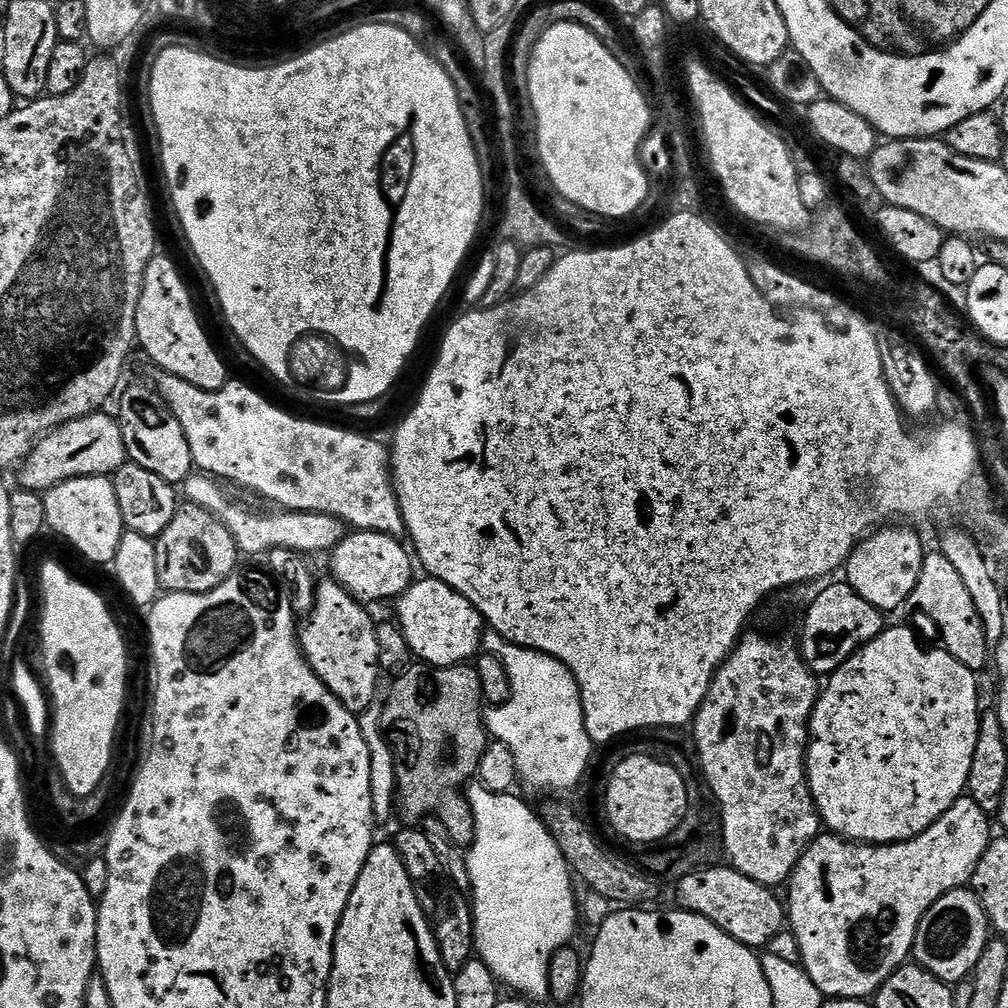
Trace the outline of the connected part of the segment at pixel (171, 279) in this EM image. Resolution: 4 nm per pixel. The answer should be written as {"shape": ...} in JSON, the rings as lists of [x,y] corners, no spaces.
{"shape":[[[157,254],[146,266],[136,315],[139,347],[144,347],[145,354],[157,364],[160,372],[174,374],[202,390],[218,390],[230,379],[225,357],[216,353],[211,338],[204,333],[200,316],[192,305],[192,296],[188,293],[188,284],[184,281],[185,273],[181,265],[171,258]]]}

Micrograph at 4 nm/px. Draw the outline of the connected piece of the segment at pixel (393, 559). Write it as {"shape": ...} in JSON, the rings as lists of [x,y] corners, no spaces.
{"shape":[[[356,530],[351,534],[353,536],[348,536],[345,540],[343,537],[330,553],[330,559],[332,559],[331,579],[337,580],[353,600],[358,600],[365,606],[372,606],[375,600],[395,601],[406,590],[404,584],[410,587],[414,582],[414,575],[412,575],[413,553],[407,547],[404,549],[397,537],[387,536],[381,532]]]}

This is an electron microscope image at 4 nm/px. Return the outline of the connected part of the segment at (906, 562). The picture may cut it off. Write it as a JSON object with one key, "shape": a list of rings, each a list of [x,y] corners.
{"shape":[[[884,526],[865,536],[846,565],[846,583],[866,598],[870,606],[879,608],[885,614],[907,605],[908,596],[918,582],[918,574],[922,574],[922,562],[926,555],[926,547],[920,541],[919,534],[912,529],[915,527],[896,527],[900,526]]]}

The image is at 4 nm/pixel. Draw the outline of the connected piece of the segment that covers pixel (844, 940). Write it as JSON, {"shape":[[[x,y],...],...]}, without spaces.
{"shape":[[[965,794],[952,803],[950,810],[946,810],[946,814],[939,816],[927,830],[912,840],[901,840],[898,844],[862,844],[849,842],[835,834],[821,834],[813,840],[787,881],[786,920],[790,925],[790,932],[792,928],[792,936],[796,939],[797,946],[800,947],[799,963],[808,971],[814,986],[818,986],[821,994],[826,998],[837,1000],[863,1000],[877,995],[879,988],[912,956],[916,931],[926,910],[930,910],[930,906],[934,906],[934,902],[938,902],[938,898],[942,898],[950,890],[965,887],[971,881],[978,862],[984,857],[984,852],[994,836],[988,820],[990,820],[989,813],[984,812],[982,806],[978,806],[978,802],[974,802]]]}

